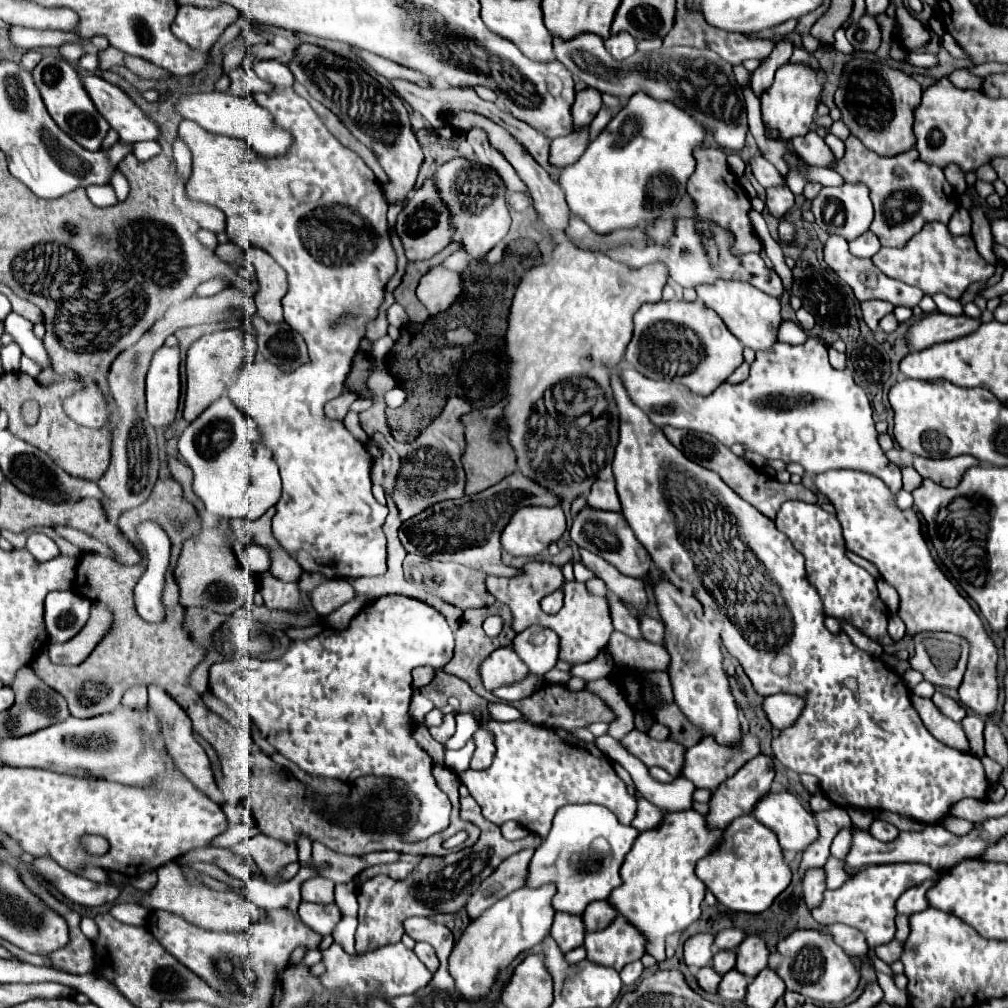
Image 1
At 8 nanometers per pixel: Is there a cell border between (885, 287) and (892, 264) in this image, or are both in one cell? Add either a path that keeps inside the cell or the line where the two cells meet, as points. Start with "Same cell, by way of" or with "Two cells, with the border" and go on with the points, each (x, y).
Two cells, with the border (871, 258), (872, 263), (882, 273), (885, 273), (892, 279), (903, 281), (912, 287), (925, 291), (925, 295)

